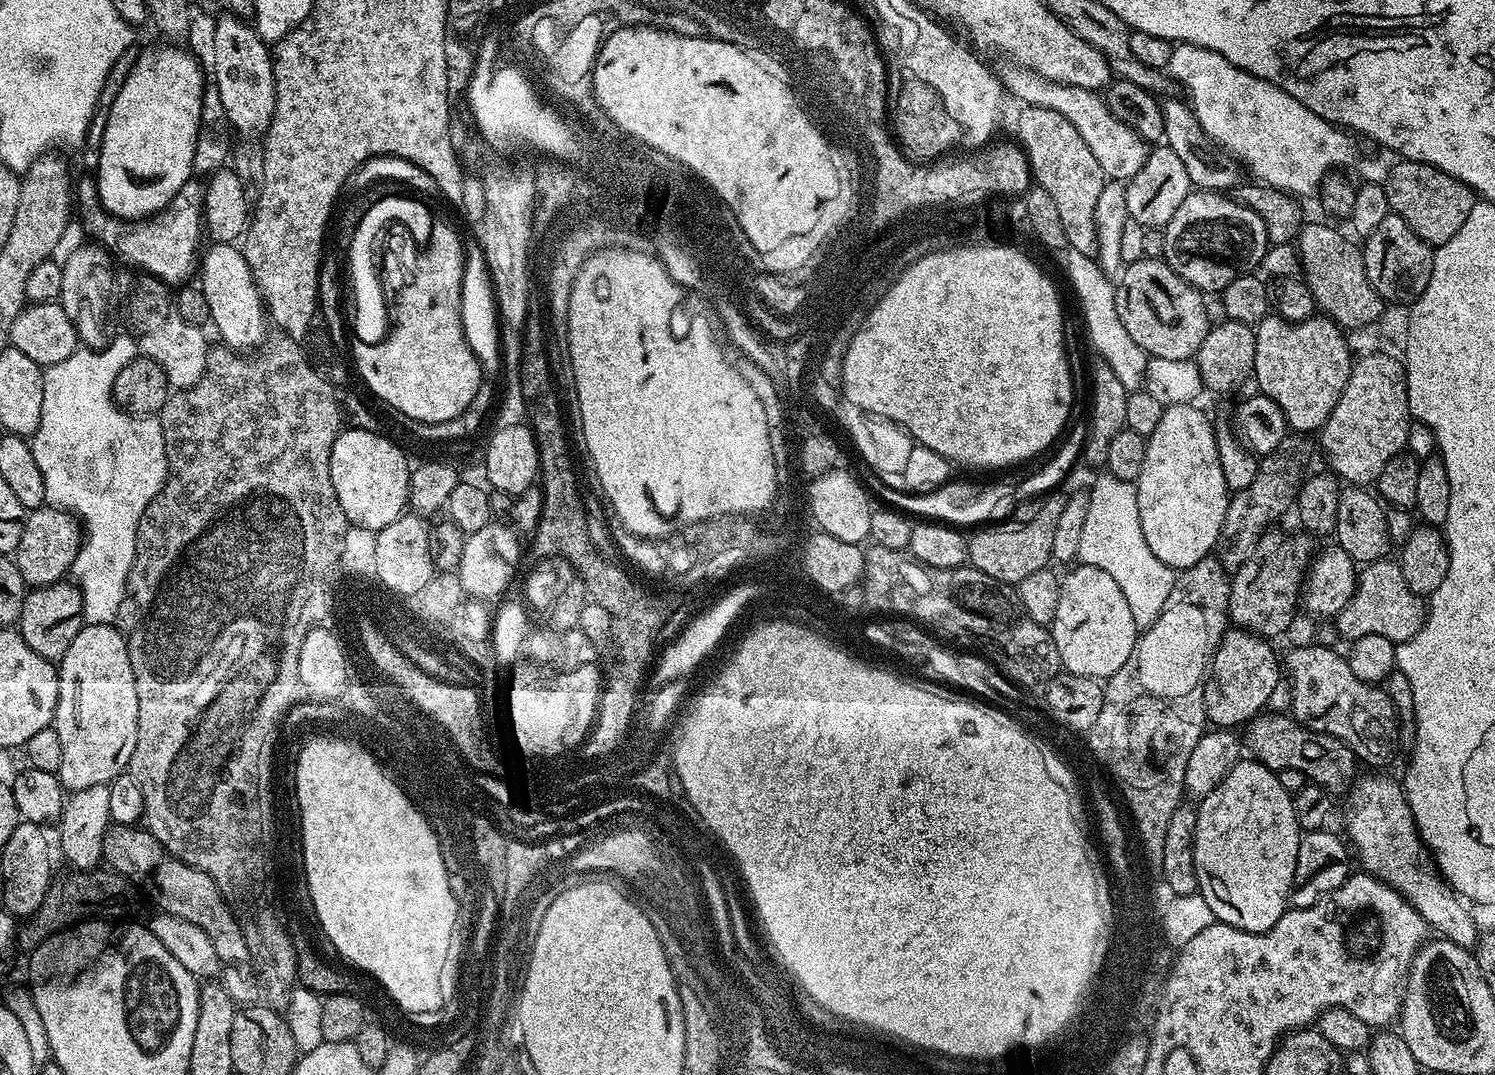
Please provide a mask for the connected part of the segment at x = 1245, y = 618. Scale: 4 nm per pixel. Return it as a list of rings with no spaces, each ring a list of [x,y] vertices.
[[[1269,530],[1261,536],[1254,554],[1242,562],[1242,566],[1235,569],[1230,583],[1232,589],[1228,595],[1228,619],[1235,627],[1243,628],[1245,632],[1254,632],[1257,636],[1273,638],[1280,636],[1292,624],[1297,610],[1302,604],[1302,589],[1305,584],[1305,577],[1308,575],[1310,561],[1313,559],[1313,541],[1307,535],[1283,536],[1277,530]]]

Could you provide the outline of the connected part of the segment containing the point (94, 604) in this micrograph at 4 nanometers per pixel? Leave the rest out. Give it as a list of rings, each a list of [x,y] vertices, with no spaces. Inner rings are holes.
[[[131,334],[123,335],[113,335],[104,348],[99,350],[78,350],[74,354],[70,354],[70,358],[66,358],[66,362],[50,364],[44,368],[42,418],[36,435],[31,437],[30,440],[34,462],[38,462],[38,470],[42,470],[47,503],[51,507],[63,508],[65,512],[71,512],[73,516],[79,519],[84,531],[80,553],[76,556],[75,562],[72,563],[71,575],[74,577],[76,587],[80,589],[82,594],[83,619],[89,624],[112,624],[115,621],[118,614],[118,605],[124,601],[125,595],[129,591],[128,575],[132,569],[134,554],[136,553],[136,531],[140,525],[140,519],[146,510],[146,506],[150,506],[150,502],[154,497],[164,489],[165,480],[169,479],[166,442],[164,441],[159,419],[156,416],[131,416],[129,412],[120,411],[112,400],[112,387],[114,386],[114,378],[118,378],[118,370],[122,370],[122,366],[126,366],[126,362],[130,362],[138,354],[135,338]]]

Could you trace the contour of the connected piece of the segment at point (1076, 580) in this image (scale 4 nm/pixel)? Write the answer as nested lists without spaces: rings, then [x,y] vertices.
[[[1082,563],[1075,567],[1060,576],[1058,614],[1054,614],[1050,625],[1053,642],[1063,671],[1107,678],[1122,670],[1122,662],[1126,662],[1134,650],[1138,635],[1134,614],[1130,614],[1118,582],[1114,582],[1106,570]]]

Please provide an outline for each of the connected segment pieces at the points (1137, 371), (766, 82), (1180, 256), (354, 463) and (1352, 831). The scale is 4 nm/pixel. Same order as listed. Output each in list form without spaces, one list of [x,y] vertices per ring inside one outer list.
[[[1092,256],[1075,257],[1072,264],[1072,288],[1080,299],[1080,308],[1084,311],[1084,324],[1092,335],[1092,342],[1101,355],[1103,363],[1108,364],[1128,391],[1139,391],[1143,387],[1148,354],[1134,342],[1134,338],[1122,326],[1122,318],[1118,318],[1116,305],[1116,289],[1113,281],[1104,277],[1104,272],[1095,264]]]
[[[623,27],[606,35],[603,39],[603,44],[600,45],[595,63],[590,71],[590,81],[592,80],[590,92],[595,103],[596,100],[600,103],[598,105],[599,111],[607,116],[609,121],[625,137],[627,137],[626,135],[633,136],[636,139],[633,141],[657,152],[665,152],[669,158],[675,160],[689,173],[695,174],[697,172],[705,180],[704,184],[732,209],[742,229],[746,230],[747,236],[752,236],[753,242],[759,245],[759,251],[783,249],[783,244],[787,240],[792,240],[795,236],[806,235],[820,220],[819,208],[827,200],[832,200],[836,195],[837,197],[841,195],[842,179],[840,180],[840,168],[836,165],[835,158],[832,157],[832,148],[828,145],[827,138],[812,125],[814,123],[813,117],[802,107],[797,93],[786,90],[785,84],[781,83],[776,74],[770,72],[763,63],[760,65],[752,57],[755,55],[749,54],[737,45],[725,43],[717,38],[709,38],[704,34],[699,34],[700,36],[679,36],[676,32],[663,32],[660,28],[642,27]]]
[[[1189,191],[1182,206],[1174,210],[1174,218],[1170,218],[1170,222],[1164,225],[1162,235],[1164,235],[1162,259],[1168,263],[1170,270],[1174,270],[1174,274],[1178,274],[1205,294],[1223,293],[1224,288],[1230,286],[1230,282],[1234,282],[1234,278],[1251,273],[1270,247],[1262,218],[1258,218],[1254,210],[1233,200],[1231,195],[1223,191]]]
[[[357,426],[345,427],[336,437],[330,454],[330,478],[338,494],[338,502],[346,514],[349,525],[365,528],[369,534],[381,532],[390,522],[394,522],[405,511],[408,501],[408,481],[410,463],[404,452],[392,440],[379,436],[376,430],[368,431]]]
[[[1368,776],[1355,781],[1348,798],[1347,839],[1354,849],[1355,859],[1356,856],[1360,859],[1359,867],[1399,892],[1443,939],[1469,950],[1475,949],[1478,931],[1475,918],[1468,913],[1469,905],[1457,896],[1431,863],[1424,864],[1420,857],[1420,831],[1416,829],[1416,819],[1403,787],[1388,776]]]

